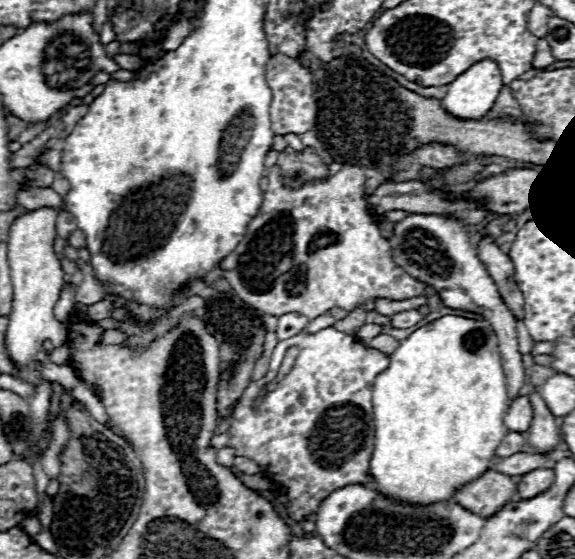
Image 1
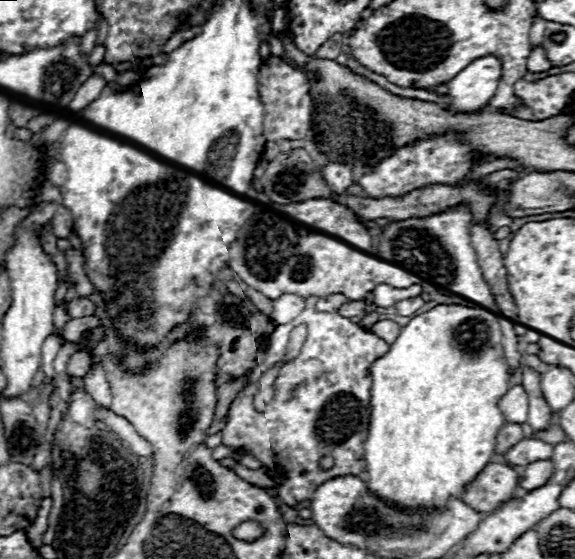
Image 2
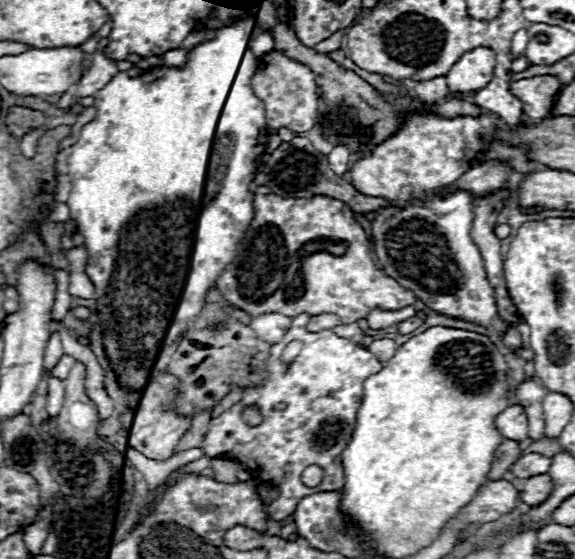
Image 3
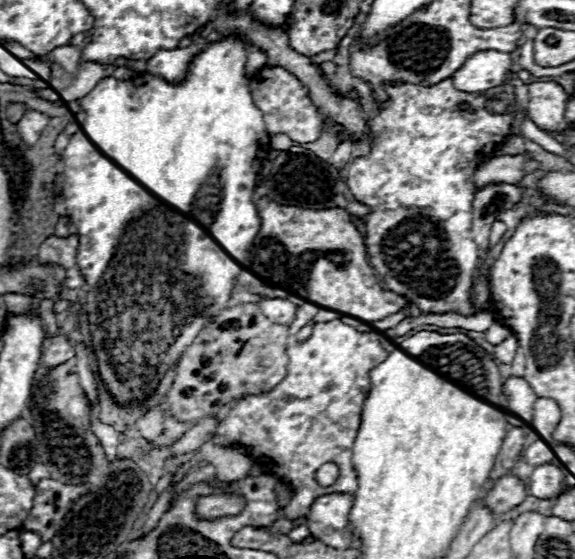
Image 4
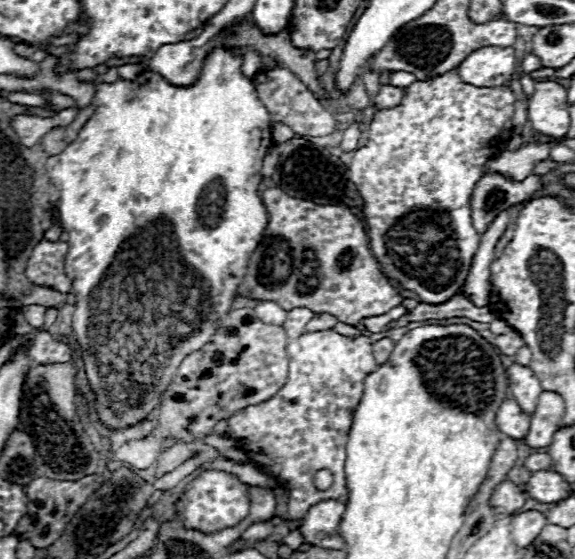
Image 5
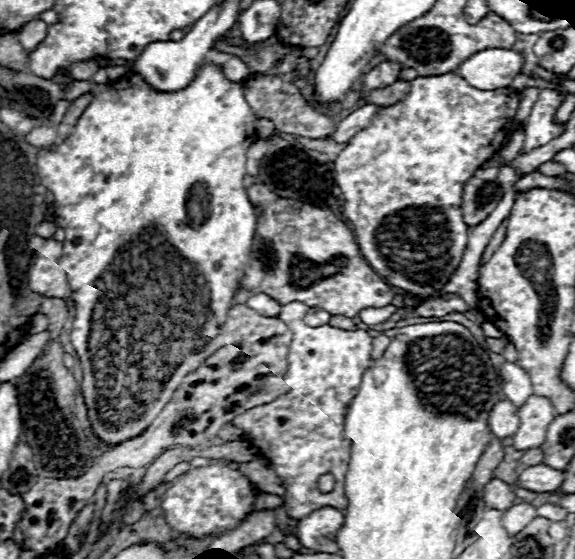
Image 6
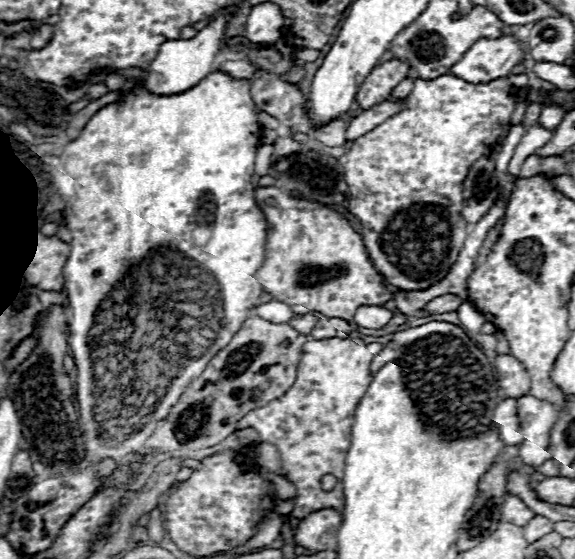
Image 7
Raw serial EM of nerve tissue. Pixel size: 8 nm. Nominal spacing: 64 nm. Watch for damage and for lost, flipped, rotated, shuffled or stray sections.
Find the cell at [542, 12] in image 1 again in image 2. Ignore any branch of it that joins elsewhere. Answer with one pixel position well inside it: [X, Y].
[538, 31]

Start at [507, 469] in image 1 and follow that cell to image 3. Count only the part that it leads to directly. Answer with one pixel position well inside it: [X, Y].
[533, 464]

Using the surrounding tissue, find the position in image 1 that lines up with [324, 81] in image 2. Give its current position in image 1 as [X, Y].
[331, 78]

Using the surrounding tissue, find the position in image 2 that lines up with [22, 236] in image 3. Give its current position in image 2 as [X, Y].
[14, 233]

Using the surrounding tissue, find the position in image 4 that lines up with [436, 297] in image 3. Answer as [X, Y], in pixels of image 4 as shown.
[429, 299]

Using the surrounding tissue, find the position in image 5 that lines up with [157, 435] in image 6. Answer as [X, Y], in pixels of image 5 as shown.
[156, 435]

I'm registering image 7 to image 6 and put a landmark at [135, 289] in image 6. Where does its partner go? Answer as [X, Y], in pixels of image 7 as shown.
[146, 294]

